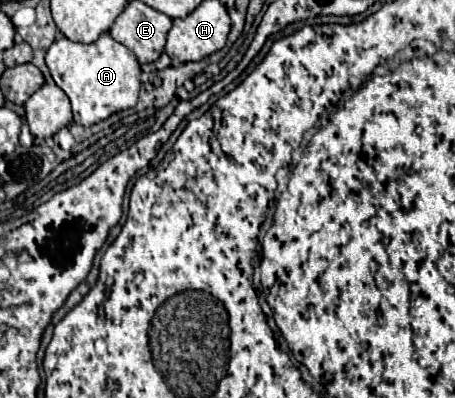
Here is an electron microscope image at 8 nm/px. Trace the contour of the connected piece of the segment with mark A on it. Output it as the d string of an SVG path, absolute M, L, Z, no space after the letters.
M108 33L100 35L98 41L84 45L74 43L66 37L52 43L46 53L46 65L56 85L68 95L74 111L74 121L80 125L94 125L108 119L112 113L136 107L140 91L140 63L136 55L122 43L114 41Z

